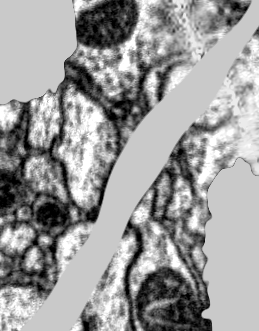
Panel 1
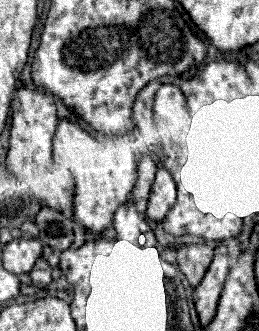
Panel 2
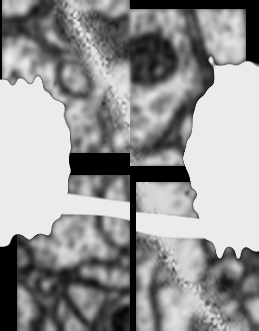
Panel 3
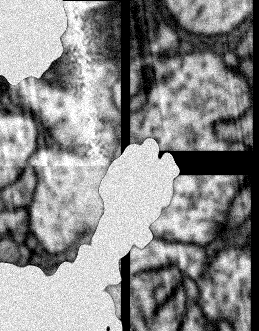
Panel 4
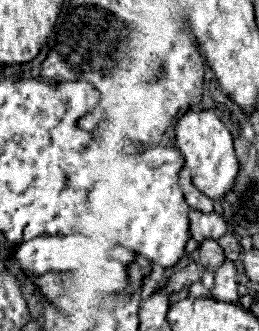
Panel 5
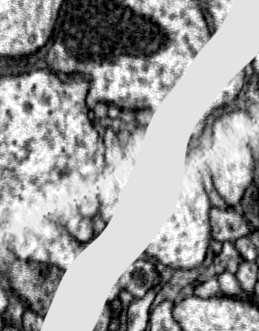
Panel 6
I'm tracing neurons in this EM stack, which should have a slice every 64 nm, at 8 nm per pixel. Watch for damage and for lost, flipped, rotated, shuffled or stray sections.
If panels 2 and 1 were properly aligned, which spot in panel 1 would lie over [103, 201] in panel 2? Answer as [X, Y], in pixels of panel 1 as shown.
[91, 182]

